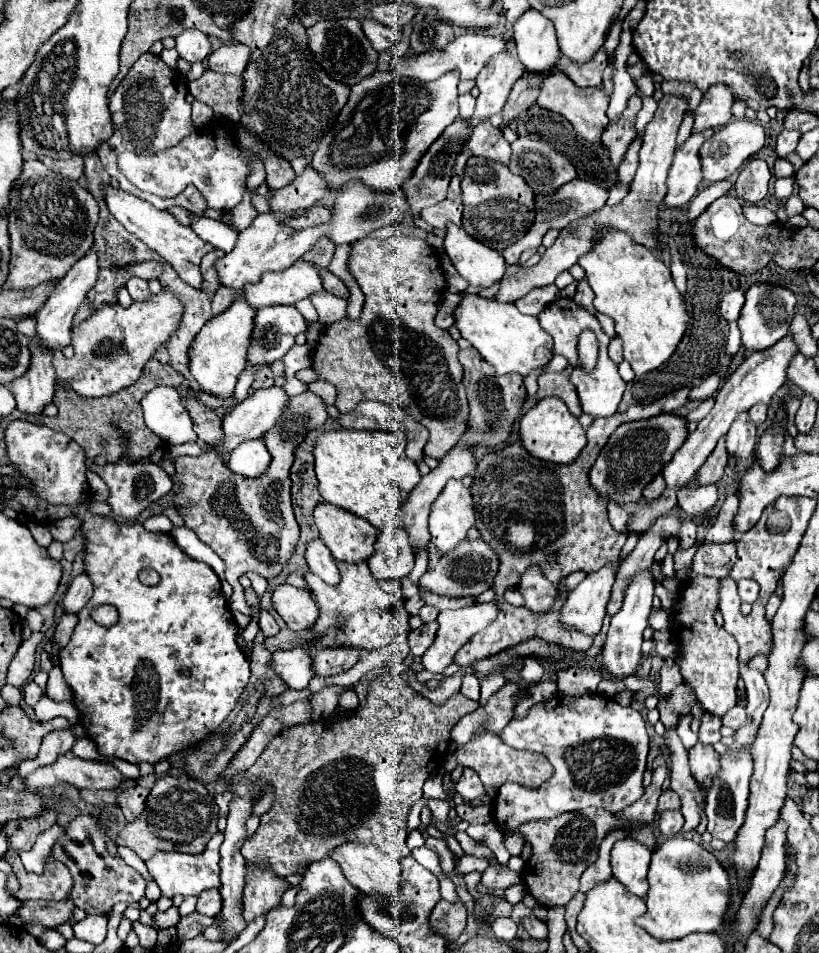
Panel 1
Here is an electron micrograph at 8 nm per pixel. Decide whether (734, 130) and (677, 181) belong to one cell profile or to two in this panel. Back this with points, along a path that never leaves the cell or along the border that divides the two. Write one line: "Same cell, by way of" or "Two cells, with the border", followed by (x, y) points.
Two cells, with the border (704, 183), (703, 164), (700, 158), (700, 148), (702, 148), (706, 140), (709, 140), (714, 135), (715, 131)

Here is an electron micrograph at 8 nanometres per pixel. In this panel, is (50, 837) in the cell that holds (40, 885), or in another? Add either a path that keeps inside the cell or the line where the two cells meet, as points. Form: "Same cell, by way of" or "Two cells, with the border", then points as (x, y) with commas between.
Two cells, with the border (15, 852), (24, 865), (25, 871), (37, 875), (44, 875), (47, 863), (53, 859)

